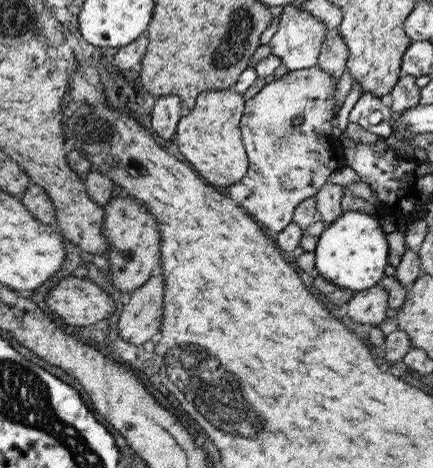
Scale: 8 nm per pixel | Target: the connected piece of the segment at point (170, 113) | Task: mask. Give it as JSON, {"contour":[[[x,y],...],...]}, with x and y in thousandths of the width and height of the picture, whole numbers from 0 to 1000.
{"contour":[[[406,203],[363,209],[346,241],[351,280],[374,297],[400,297],[411,256],[420,250],[416,229],[416,212]]]}

